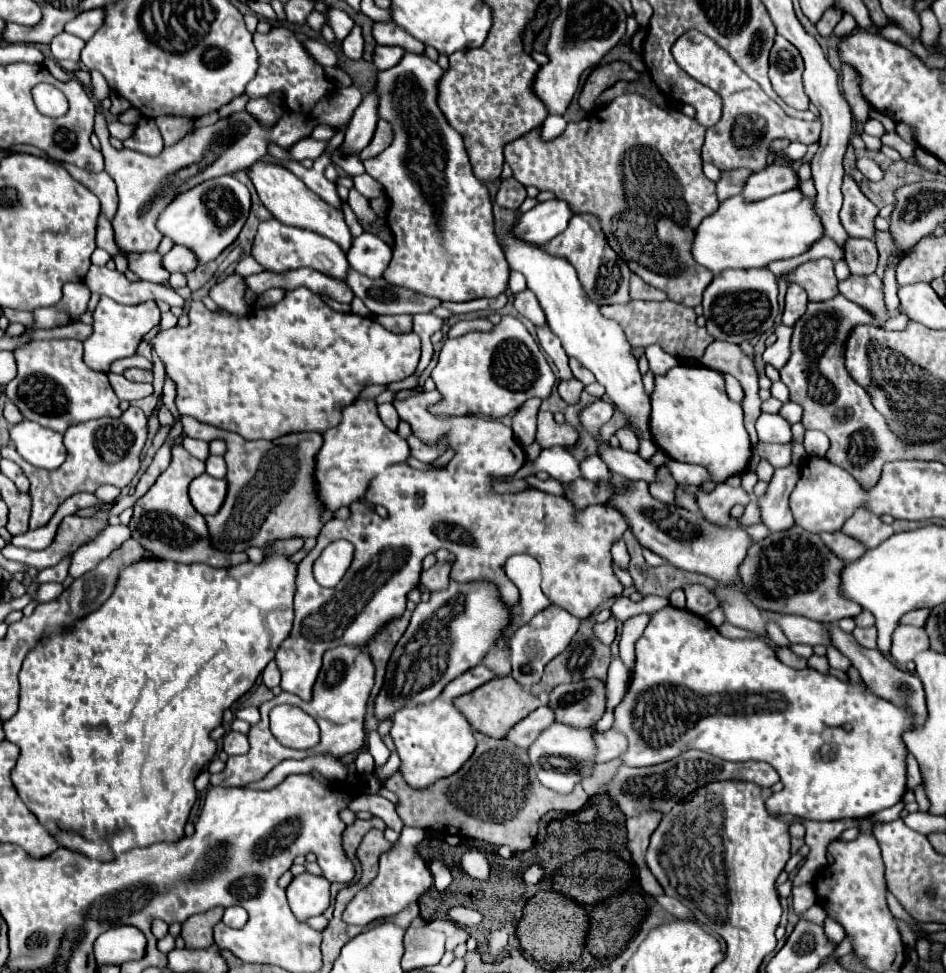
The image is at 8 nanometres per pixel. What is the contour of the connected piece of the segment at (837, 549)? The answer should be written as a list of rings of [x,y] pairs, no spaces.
[[[837,531],[837,533],[821,533],[821,539],[823,539],[825,545],[829,545],[829,549],[831,549],[843,563],[855,561],[857,557],[861,557],[861,555],[865,553],[865,547],[863,547],[863,545],[857,545],[857,541],[853,541],[851,537],[841,535],[839,531]]]

